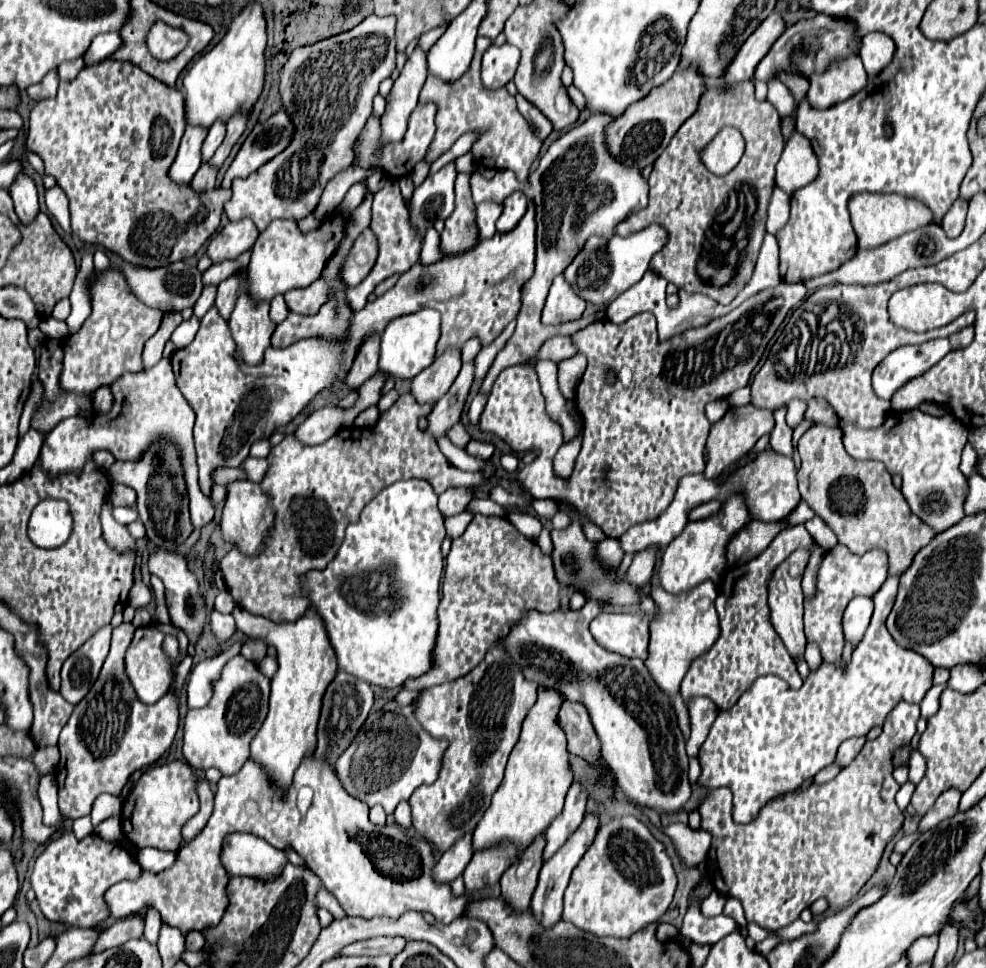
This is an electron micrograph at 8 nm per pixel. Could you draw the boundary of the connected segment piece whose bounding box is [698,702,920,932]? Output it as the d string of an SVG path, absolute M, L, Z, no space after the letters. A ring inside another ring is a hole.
M900 702L900 706L896 706L896 710L888 714L882 734L876 740L866 742L852 764L846 766L832 782L810 784L802 792L788 794L776 802L770 802L760 812L760 818L756 818L756 822L750 822L748 826L740 826L732 820L733 796L729 788L710 790L706 802L702 802L698 812L702 816L702 828L712 836L708 852L708 878L714 890L718 890L722 896L734 896L736 900L740 900L746 920L756 922L770 932L792 924L800 916L800 912L818 898L826 898L830 908L834 910L846 906L850 898L854 898L868 882L868 878L876 872L886 844L902 828L904 814L894 802L900 786L892 778L892 750L912 740L912 736L916 734L918 718L918 706Z

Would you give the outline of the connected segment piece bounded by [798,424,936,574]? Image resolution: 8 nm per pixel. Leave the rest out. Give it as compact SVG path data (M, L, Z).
M826 424L812 426L800 438L800 460L802 464L798 470L798 484L802 500L816 512L816 516L820 516L832 528L832 532L838 536L838 542L846 546L850 552L862 556L872 548L882 548L890 560L890 574L902 574L912 564L916 552L928 546L928 542L932 542L932 538L936 536L936 532L928 524L924 524L920 518L912 514L902 492L894 488L892 476L888 474L882 462L854 460L852 456L848 456L842 444L840 428L830 428Z

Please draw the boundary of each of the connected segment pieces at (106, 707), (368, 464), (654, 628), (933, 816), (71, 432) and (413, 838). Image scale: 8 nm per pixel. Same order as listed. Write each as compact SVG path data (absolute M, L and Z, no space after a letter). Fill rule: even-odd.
M123 622L114 628L110 654L100 670L100 676L86 698L74 706L74 712L64 726L58 748L60 764L56 770L58 806L64 818L76 820L90 814L92 802L100 794L120 794L134 770L154 764L172 744L178 730L178 696L166 694L152 706L138 700L126 670L124 654L130 646L136 627Z
M404 394L396 400L396 404L380 416L380 420L372 428L344 428L334 438L330 438L324 444L318 446L303 446L293 434L272 448L268 462L270 472L262 480L262 488L270 494L272 506L278 512L276 518L276 530L272 530L268 538L268 550L260 558L244 558L238 550L230 550L226 558L220 564L220 570L226 576L226 586L236 604L250 614L264 616L276 624L282 622L296 622L308 608L308 598L300 590L302 576L310 570L324 570L328 562L336 556L342 540L344 530L350 522L356 522L360 516L360 510L386 486L408 480L408 478L420 478L432 484L436 494L442 494L450 486L478 486L482 484L482 478L474 478L472 472L456 470L444 454L440 454L436 442L432 442L432 436L418 430L418 420L428 416L432 412L432 404L418 404L412 394Z
M662 551L656 556L654 573L651 578L652 598L656 602L656 614L650 622L650 654L648 660L644 662L648 672L652 674L654 682L668 694L674 696L680 690L680 682L684 674L688 672L688 666L692 664L694 658L700 654L708 652L712 644L716 642L720 634L718 626L718 614L714 610L714 601L718 596L717 586L710 580L694 586L690 592L672 596L664 592L658 583L658 567L661 562Z
M950 788L950 790L946 790L946 792L942 792L940 796L938 796L938 800L936 800L936 804L928 810L928 814L922 818L922 822L920 822L920 832L926 832L926 830L930 830L932 826L936 826L936 824L940 824L942 820L946 820L946 818L950 818L952 814L956 814L956 810L958 810L958 802L960 802L960 790L956 790L956 788Z
M162 358L152 370L140 374L122 374L116 382L110 384L110 392L114 396L112 410L108 414L86 417L74 416L62 420L46 436L44 446L40 450L42 468L50 476L58 476L62 472L80 470L96 450L108 450L116 460L136 460L140 454L154 442L154 438L166 438L176 442L182 452L182 464L186 472L188 496L190 496L190 518L194 528L202 528L214 518L214 506L210 498L206 498L198 488L196 474L196 454L192 442L192 426L194 414L184 396L176 388L172 366L166 358Z
M308 756L296 770L294 782L284 790L278 788L254 760L248 760L236 774L222 776L208 824L194 840L178 850L172 868L158 874L142 870L136 880L122 880L106 892L112 918L126 918L140 910L156 908L162 924L178 928L182 936L190 930L202 932L214 928L228 906L226 886L230 876L220 862L220 854L224 838L232 832L254 834L282 852L288 848L300 852L308 868L322 880L324 888L334 894L348 916L398 918L408 910L418 910L430 912L442 924L450 924L464 916L470 902L466 896L454 896L450 884L434 880L434 850L424 838L412 832L408 836L400 826L374 826L368 820L368 806L344 790L334 766ZM300 786L314 790L312 806L304 816L296 808L296 792Z

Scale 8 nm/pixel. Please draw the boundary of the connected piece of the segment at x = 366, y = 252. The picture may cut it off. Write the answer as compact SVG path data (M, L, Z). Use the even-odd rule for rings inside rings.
M366 228L352 244L348 256L340 264L340 278L346 286L360 284L372 270L378 258L378 240L370 228Z

